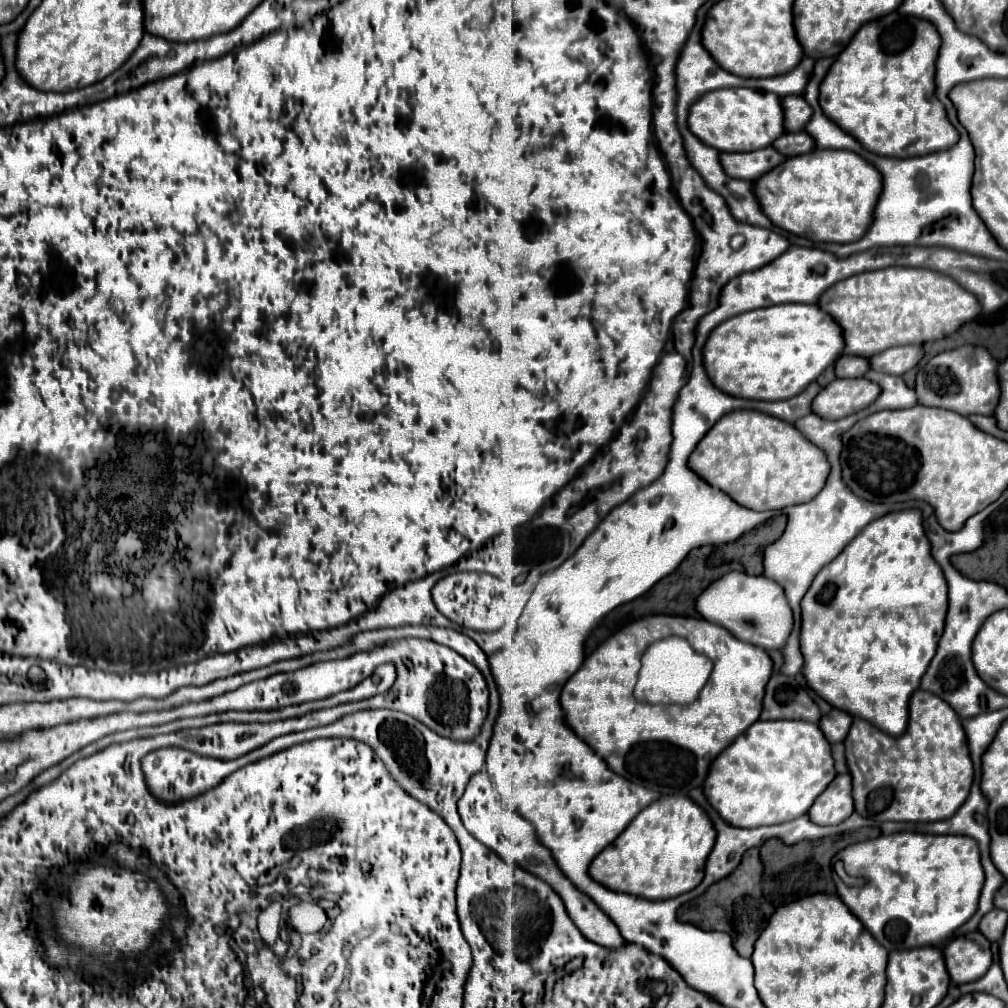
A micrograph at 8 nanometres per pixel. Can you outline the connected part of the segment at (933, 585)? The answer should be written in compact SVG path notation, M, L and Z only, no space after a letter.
M905 509L905 511L895 511L889 513L881 519L875 519L871 525L867 525L843 551L837 559L833 559L827 567L823 567L819 571L819 575L813 579L807 595L801 601L801 635L799 635L799 643L801 643L801 653L803 653L803 677L807 681L807 685L821 697L825 699L831 707L847 711L853 717L865 719L869 721L873 727L877 727L879 731L891 735L891 737L899 737L903 735L903 731L907 729L907 717L909 717L909 699L911 695L919 689L921 677L927 671L937 643L941 639L943 633L943 623L945 623L945 615L947 615L947 583L943 577L941 567L931 559L931 545L925 537L923 525L921 525L921 511L919 509Z

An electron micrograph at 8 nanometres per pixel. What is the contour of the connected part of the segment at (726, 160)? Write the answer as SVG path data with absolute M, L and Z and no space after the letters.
M763 147L759 151L749 153L719 153L719 163L723 171L733 179L755 181L773 167L781 165L785 155L775 151L773 147Z

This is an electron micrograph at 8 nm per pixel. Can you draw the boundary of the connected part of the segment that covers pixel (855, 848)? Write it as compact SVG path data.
M893 833L887 837L877 837L873 841L851 845L843 849L837 859L843 861L847 875L863 877L867 881L863 887L849 887L835 881L837 895L887 951L939 945L977 911L979 891L983 887L985 875L979 861L979 847L971 837Z

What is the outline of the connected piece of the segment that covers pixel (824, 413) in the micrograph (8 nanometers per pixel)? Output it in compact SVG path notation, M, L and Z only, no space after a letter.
M835 379L813 399L813 413L823 419L839 419L871 405L879 387L867 379Z

